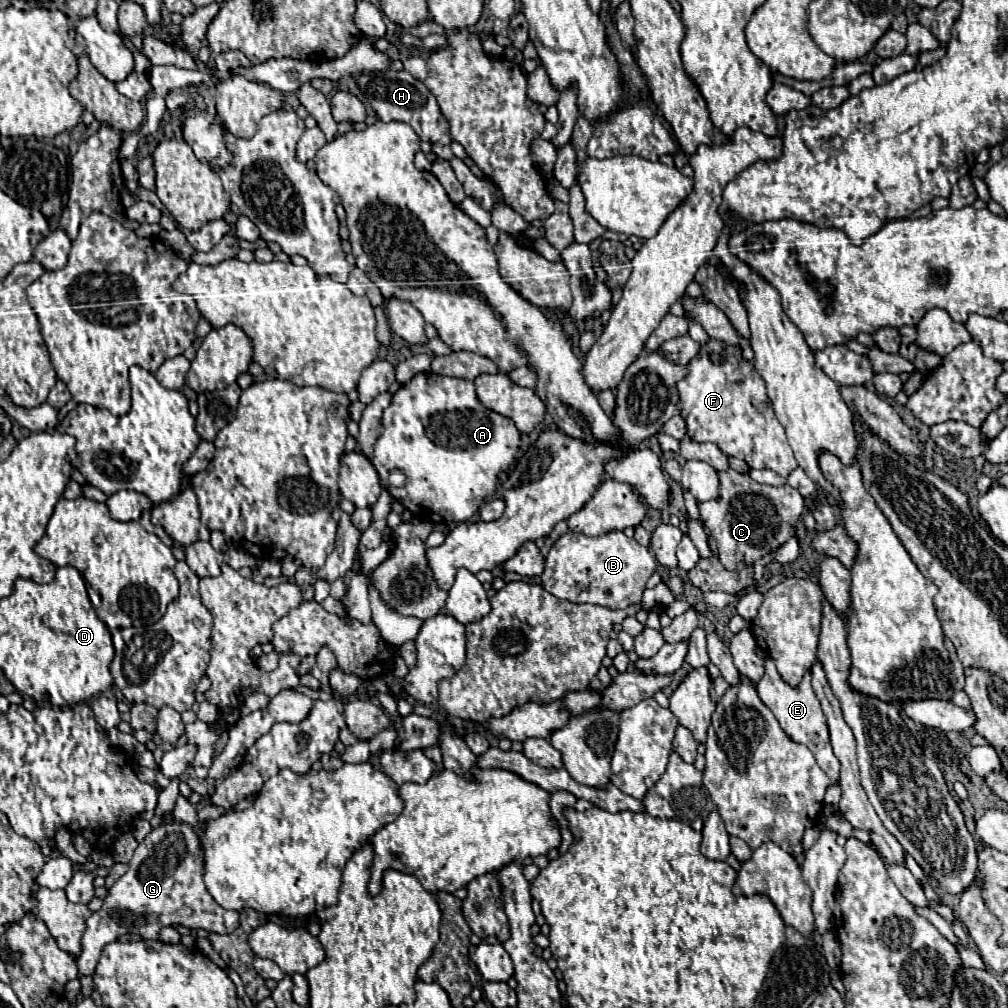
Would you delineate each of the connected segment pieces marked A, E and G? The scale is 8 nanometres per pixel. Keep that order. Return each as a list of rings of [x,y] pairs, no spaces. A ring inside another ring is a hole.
[[[423,372],[417,374],[411,382],[403,384],[395,392],[393,402],[383,410],[383,434],[375,442],[373,466],[379,472],[381,486],[387,488],[389,494],[397,502],[401,502],[415,518],[451,526],[467,522],[479,510],[479,506],[495,494],[499,474],[513,464],[519,448],[521,448],[521,434],[515,422],[485,408],[479,402],[471,380]],[[393,468],[405,470],[407,486],[393,488],[387,482],[389,470]]]
[[[765,658],[765,676],[759,680],[757,684],[757,694],[761,698],[761,702],[773,712],[773,716],[777,718],[777,722],[781,724],[781,728],[785,730],[785,734],[799,744],[805,744],[813,754],[817,764],[821,766],[821,770],[825,770],[831,778],[831,782],[837,786],[839,784],[839,760],[831,750],[831,742],[829,742],[829,732],[827,732],[827,722],[825,722],[825,714],[821,710],[821,704],[811,688],[811,674],[805,674],[801,684],[797,688],[791,688],[789,684],[785,684],[773,664],[771,658]]]
[[[169,820],[161,826],[153,828],[143,842],[139,842],[129,870],[109,888],[107,898],[103,900],[101,910],[93,912],[87,918],[87,928],[83,934],[83,952],[77,958],[79,976],[91,976],[95,972],[101,950],[107,942],[113,942],[121,936],[119,924],[131,924],[131,934],[139,934],[141,938],[157,938],[159,936],[159,920],[163,926],[185,926],[193,930],[207,930],[217,934],[231,934],[239,926],[239,912],[225,910],[213,902],[213,896],[207,892],[203,882],[203,834],[205,822],[199,820],[199,828],[193,830],[191,824]]]

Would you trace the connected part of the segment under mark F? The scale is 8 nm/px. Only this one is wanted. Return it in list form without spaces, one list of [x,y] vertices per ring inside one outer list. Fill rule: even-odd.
[[[709,340],[699,354],[687,364],[687,376],[677,382],[681,416],[687,424],[687,436],[693,442],[713,442],[727,456],[745,460],[751,468],[773,470],[789,476],[797,468],[797,460],[787,442],[785,430],[775,418],[771,400],[767,398],[765,382],[751,362],[741,358],[741,350],[719,340]],[[741,372],[741,382],[731,382],[729,374]]]

